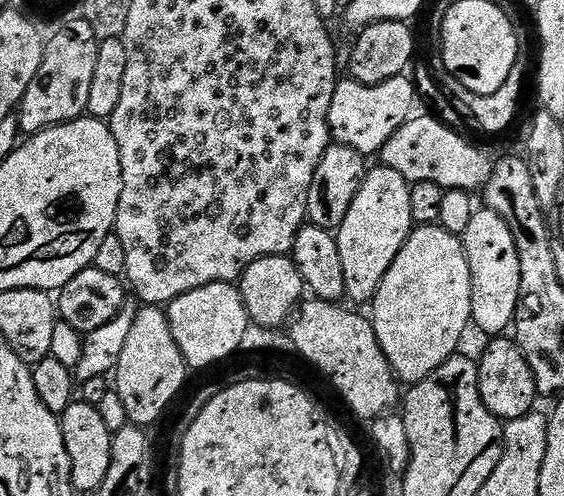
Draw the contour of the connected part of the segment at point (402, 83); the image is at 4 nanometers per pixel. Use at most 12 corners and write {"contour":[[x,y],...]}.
{"contour":[[408,75],[341,78],[329,134],[376,157],[414,115]]}

